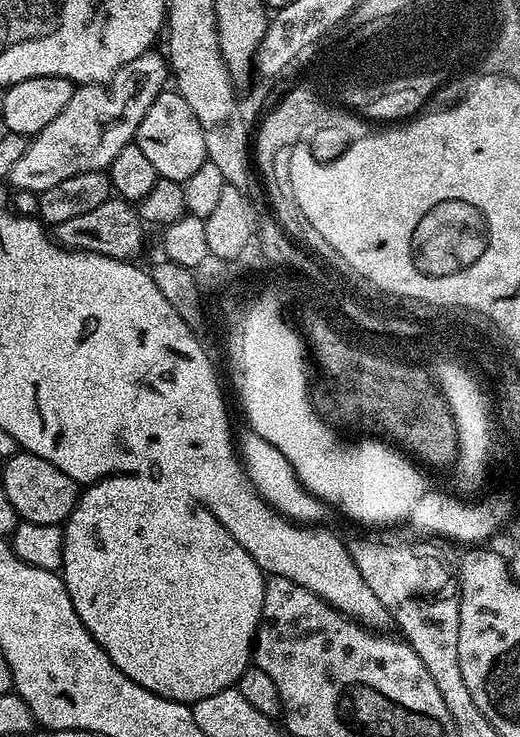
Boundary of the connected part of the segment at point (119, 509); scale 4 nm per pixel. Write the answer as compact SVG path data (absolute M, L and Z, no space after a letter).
M121 474L118 476L106 476L85 487L81 491L74 510L68 515L64 529L64 567L62 579L66 590L70 594L70 602L74 602L74 610L78 618L90 630L90 634L106 650L110 662L118 666L126 678L138 682L146 690L158 694L167 700L177 700L179 704L189 706L202 698L210 698L210 694L218 694L222 690L233 687L239 681L240 676L250 667L250 661L254 656L254 641L256 628L260 625L262 614L262 598L266 583L265 573L260 567L230 538L226 526L214 518L201 504L184 495L179 490L174 490L173 485L167 479L157 478L152 474Z

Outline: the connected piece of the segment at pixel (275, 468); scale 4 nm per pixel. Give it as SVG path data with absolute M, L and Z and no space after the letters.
M251 430L238 438L238 450L241 463L248 475L248 479L255 486L269 505L277 512L287 516L294 522L303 524L318 524L326 516L327 507L325 503L312 496L310 492L300 483L297 474L293 469L292 463L273 443L262 438L257 432Z

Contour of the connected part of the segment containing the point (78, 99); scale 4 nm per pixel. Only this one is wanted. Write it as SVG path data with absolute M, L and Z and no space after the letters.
M149 50L146 54L134 58L134 62L130 62L125 68L119 68L107 83L77 87L66 110L62 110L62 114L58 114L58 118L54 118L54 122L50 122L50 126L42 129L29 143L26 154L22 154L22 162L17 162L14 170L10 170L6 178L7 183L13 189L16 187L24 192L39 194L50 190L52 184L62 182L66 178L74 178L74 174L107 169L108 165L114 162L118 150L122 150L122 146L133 143L142 118L146 118L146 110L150 110L152 103L165 89L167 85L165 82L166 80L168 82L169 78L170 68L167 59L165 57L163 59L156 50Z

